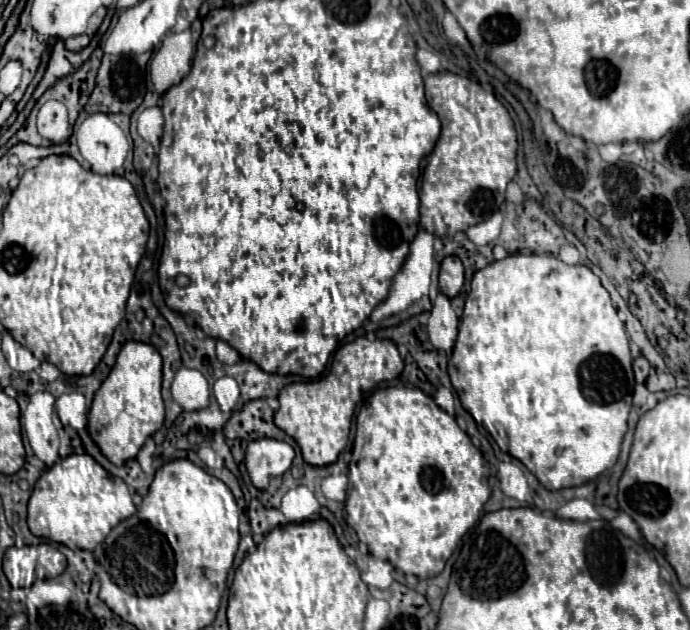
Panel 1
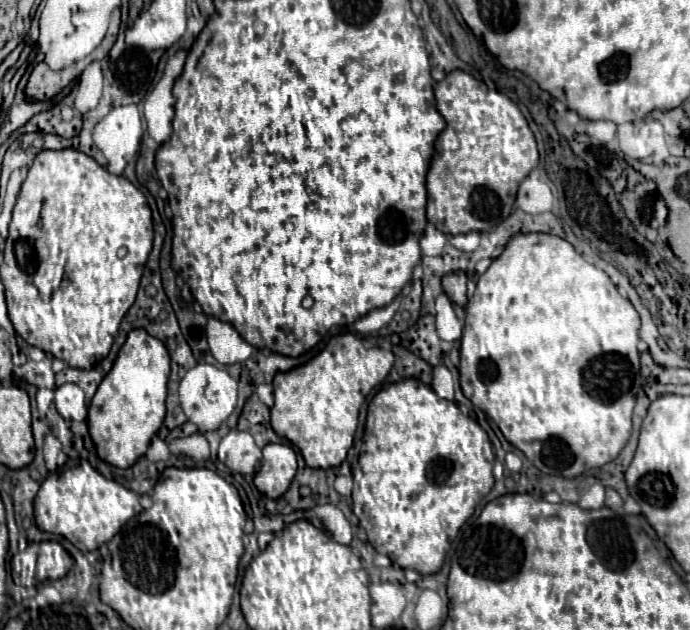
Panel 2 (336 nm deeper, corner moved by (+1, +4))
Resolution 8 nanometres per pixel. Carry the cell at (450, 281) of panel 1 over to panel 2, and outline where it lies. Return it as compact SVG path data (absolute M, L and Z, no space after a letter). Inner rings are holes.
M451 272L443 276L443 290L445 294L459 306L465 306L467 302L467 276L465 272Z

